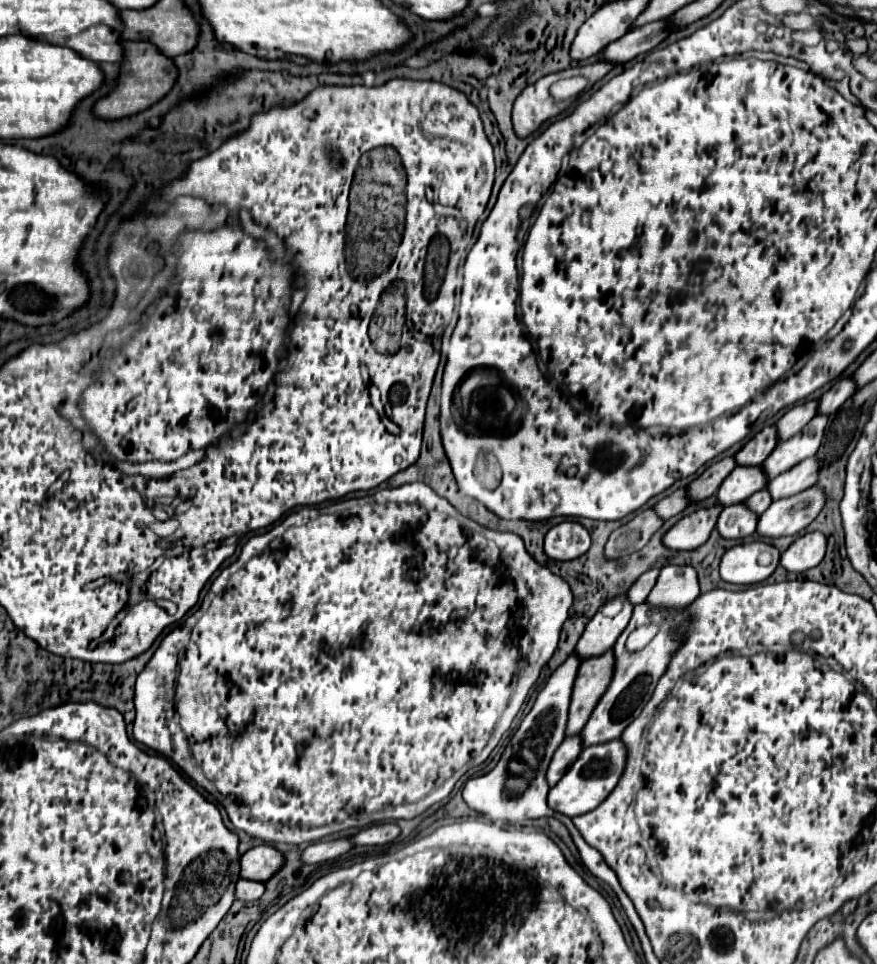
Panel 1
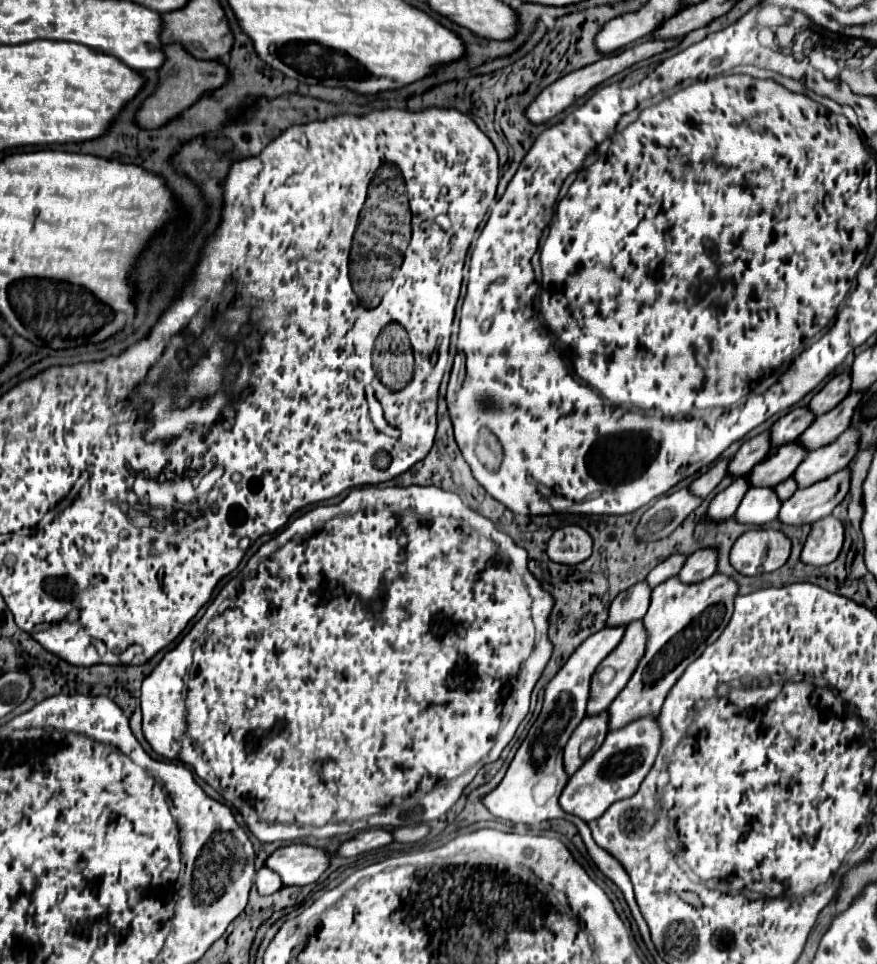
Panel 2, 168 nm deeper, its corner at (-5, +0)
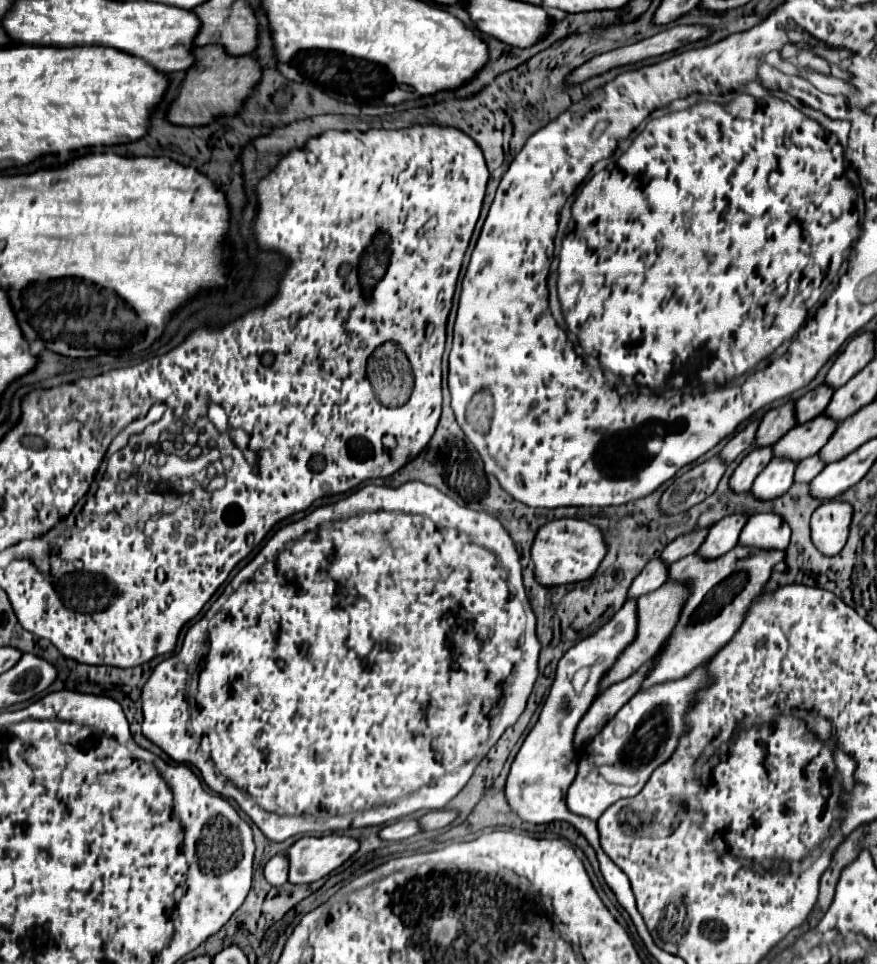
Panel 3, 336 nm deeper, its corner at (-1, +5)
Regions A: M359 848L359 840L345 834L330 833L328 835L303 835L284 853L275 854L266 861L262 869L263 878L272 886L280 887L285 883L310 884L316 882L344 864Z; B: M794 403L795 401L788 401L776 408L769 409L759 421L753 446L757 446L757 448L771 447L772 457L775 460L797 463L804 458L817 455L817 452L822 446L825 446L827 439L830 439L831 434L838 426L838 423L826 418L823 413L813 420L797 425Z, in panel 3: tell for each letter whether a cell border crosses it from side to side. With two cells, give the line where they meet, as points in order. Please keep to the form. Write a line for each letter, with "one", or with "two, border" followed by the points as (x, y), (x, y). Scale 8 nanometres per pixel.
A: two, border (284, 852), (286, 867), (287, 882)
B: two, border (796, 425), (788, 429), (770, 446)

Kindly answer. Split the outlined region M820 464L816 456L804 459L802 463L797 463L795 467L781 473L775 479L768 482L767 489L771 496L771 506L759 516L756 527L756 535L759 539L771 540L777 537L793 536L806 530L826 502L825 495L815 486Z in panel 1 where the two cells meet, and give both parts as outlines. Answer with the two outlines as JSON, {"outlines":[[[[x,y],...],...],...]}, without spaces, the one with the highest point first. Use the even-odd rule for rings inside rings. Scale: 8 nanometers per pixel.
{"outlines":[[[[816,456],[808,457],[789,471],[772,479],[766,487],[772,501],[792,497],[792,495],[797,495],[809,487],[814,487],[820,467]]],[[[815,485],[792,497],[772,501],[759,516],[756,535],[767,541],[797,535],[817,518],[825,502],[825,495]]]]}

